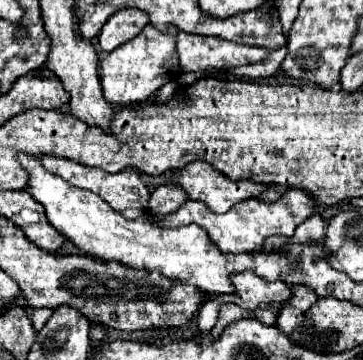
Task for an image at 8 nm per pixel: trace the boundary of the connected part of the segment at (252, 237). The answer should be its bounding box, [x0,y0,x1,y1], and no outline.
[155,189,315,253]

